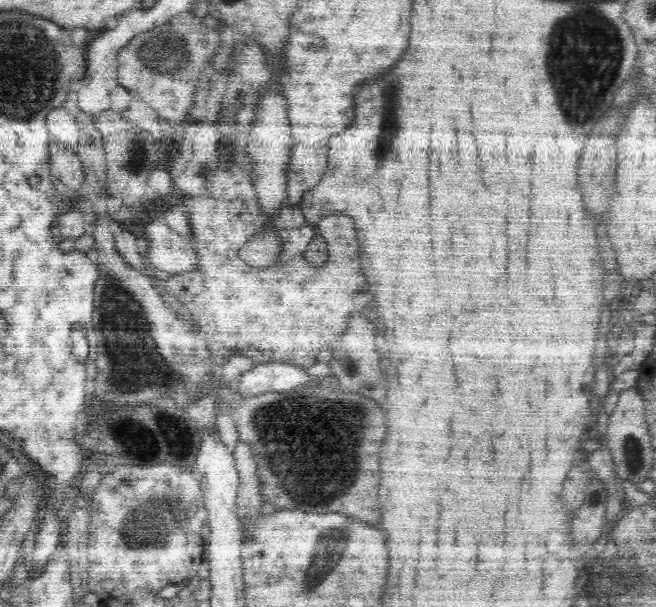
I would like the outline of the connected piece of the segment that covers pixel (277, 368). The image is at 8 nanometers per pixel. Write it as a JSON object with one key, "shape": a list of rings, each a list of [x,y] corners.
{"shape":[[[286,362],[260,364],[242,374],[240,382],[233,384],[242,396],[256,396],[264,392],[288,392],[310,382],[308,373]]]}

